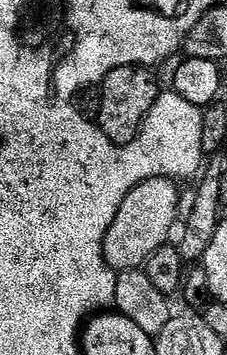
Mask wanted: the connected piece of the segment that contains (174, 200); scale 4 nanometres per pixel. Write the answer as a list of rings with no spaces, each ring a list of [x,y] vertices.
[[[148,179],[128,194],[104,242],[104,256],[113,271],[119,273],[143,268],[148,259],[169,242],[168,234],[180,211],[180,191],[175,185],[172,179]]]

